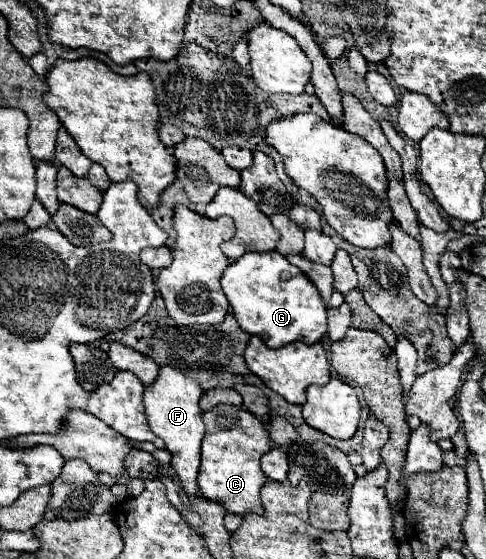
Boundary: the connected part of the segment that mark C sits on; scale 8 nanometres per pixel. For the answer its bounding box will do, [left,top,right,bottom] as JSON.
[198,405,270,515]

